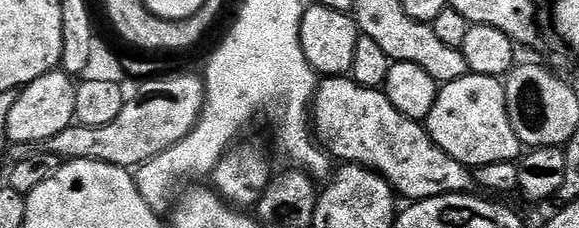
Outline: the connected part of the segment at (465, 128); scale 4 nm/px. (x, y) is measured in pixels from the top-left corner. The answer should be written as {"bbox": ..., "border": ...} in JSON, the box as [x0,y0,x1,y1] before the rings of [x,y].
{"bbox":[425,72,521,168],"border":[[[468,72],[461,80],[442,83],[425,125],[435,143],[468,168],[515,162],[521,154],[519,137],[509,124],[505,85],[498,78]]]}

